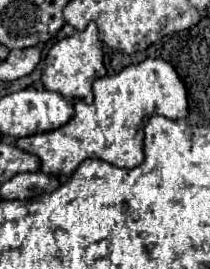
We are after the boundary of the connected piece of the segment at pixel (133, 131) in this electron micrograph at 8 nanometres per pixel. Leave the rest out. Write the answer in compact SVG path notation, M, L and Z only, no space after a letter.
M145 58L139 64L125 66L121 72L117 72L113 76L103 76L103 78L95 80L93 94L95 94L93 104L85 104L81 100L75 102L75 116L65 126L61 126L57 130L51 130L51 132L45 132L45 134L27 136L27 138L21 138L17 142L17 146L21 150L39 156L43 172L51 172L53 176L57 176L57 172L61 172L61 174L69 176L87 158L99 158L99 160L105 160L105 162L109 162L117 168L135 168L135 166L143 164L143 160L145 160L145 150L143 150L145 132L143 132L143 126L145 126L147 116L159 114L159 116L165 116L169 120L179 120L179 118L185 118L189 114L185 84L179 78L179 74L175 72L175 68L169 62L161 60L161 58Z

